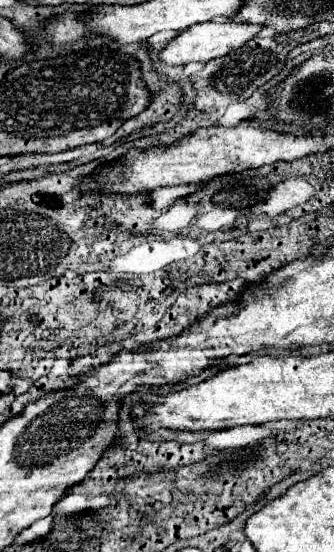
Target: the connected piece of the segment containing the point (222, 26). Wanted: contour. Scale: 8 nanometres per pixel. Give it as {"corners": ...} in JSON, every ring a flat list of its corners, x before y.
{"corners":[[208,21,208,23,198,23,188,27,186,31,182,31,180,35,176,35,170,43,166,43,166,47,158,53,160,63,174,67,174,65,186,65,186,63,206,63,210,59,222,57,226,53,230,53,232,49,238,49,240,45,244,45,244,41,252,39,254,33,258,33,262,29,262,25,250,25,250,23,224,23,224,21]]}

